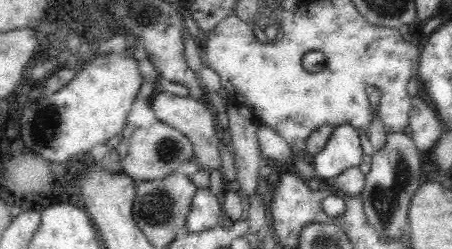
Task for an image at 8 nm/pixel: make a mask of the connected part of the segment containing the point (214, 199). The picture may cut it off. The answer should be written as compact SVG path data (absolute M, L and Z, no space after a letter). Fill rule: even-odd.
M208 187L197 188L186 218L186 231L199 233L210 230L218 226L223 213L220 197L214 195Z

